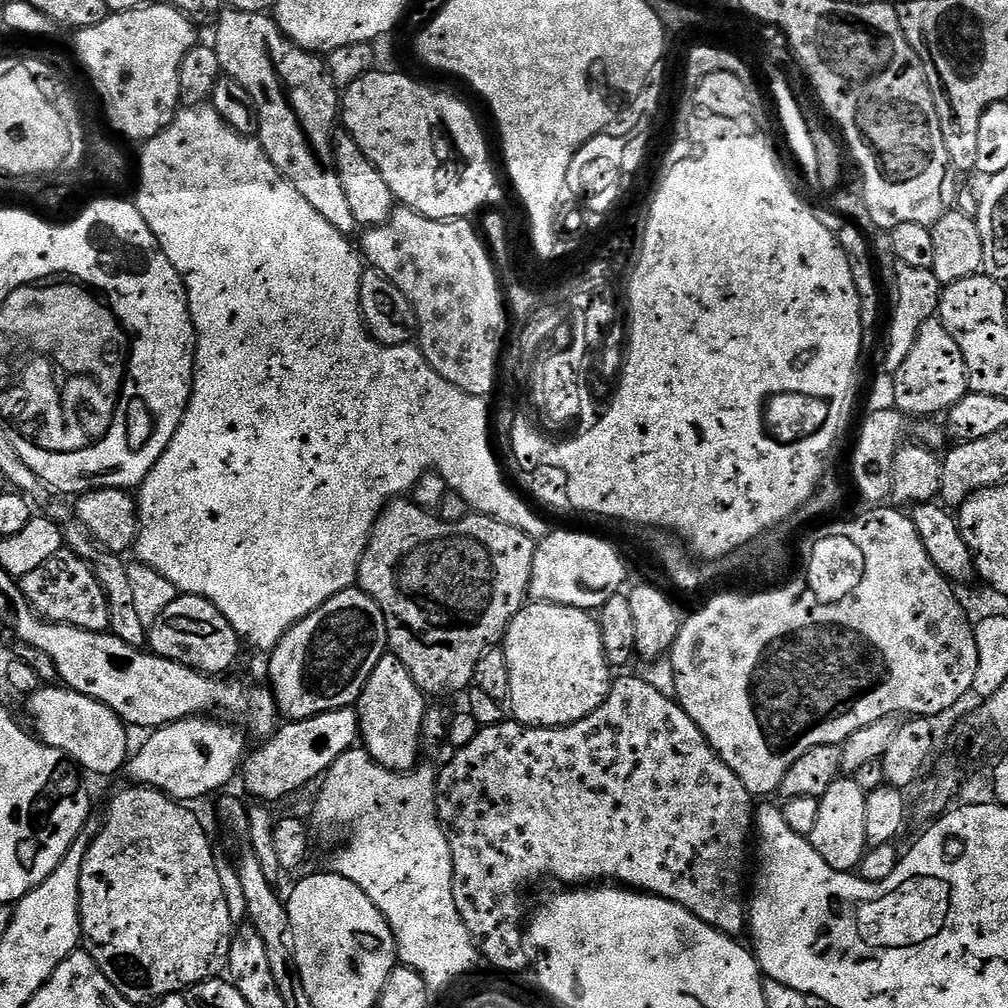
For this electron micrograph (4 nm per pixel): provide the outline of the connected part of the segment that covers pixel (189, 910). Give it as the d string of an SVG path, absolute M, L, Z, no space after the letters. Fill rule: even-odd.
M129 786L124 788L108 804L108 813L104 816L104 825L100 833L96 832L92 837L92 844L86 850L82 862L80 884L80 931L85 941L92 943L90 955L94 962L110 978L110 982L130 1002L138 1006L151 1005L162 1000L166 996L187 993L195 984L201 984L204 980L219 977L228 967L228 955L234 935L234 925L230 918L230 906L226 906L226 893L222 891L222 878L218 878L218 866L216 865L217 853L212 852L212 844L200 825L200 820L191 812L191 807L185 806L181 801L173 800L157 788L143 786Z

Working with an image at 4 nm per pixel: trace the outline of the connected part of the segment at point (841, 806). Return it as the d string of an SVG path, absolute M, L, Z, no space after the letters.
M855 778L835 780L820 796L818 806L818 823L810 837L814 850L826 858L826 862L836 872L855 873L860 867L864 853L869 846L866 842L866 798L868 793L858 786Z

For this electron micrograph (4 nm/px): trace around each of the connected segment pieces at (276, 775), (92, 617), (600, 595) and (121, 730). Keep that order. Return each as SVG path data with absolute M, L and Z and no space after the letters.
M355 707L339 708L326 714L311 716L305 720L284 722L271 736L263 741L261 748L247 753L242 764L242 780L248 792L260 802L280 800L308 783L319 781L329 766L338 762L346 750L357 747L360 740L360 718Z
M61 550L50 562L42 562L38 570L19 577L20 592L32 611L50 624L69 624L91 632L108 632L110 614L107 596L103 592L93 566L69 550Z
M552 530L537 543L527 595L541 604L599 610L623 589L620 587L627 576L628 568L610 541L600 536L587 536L584 532Z
M42 686L27 697L33 729L44 744L60 749L83 771L110 776L125 767L130 753L127 748L127 725L104 703L78 694L67 686Z

